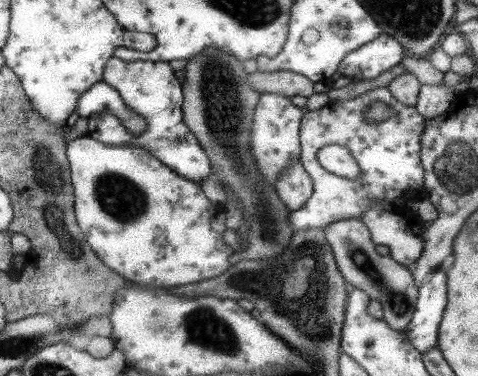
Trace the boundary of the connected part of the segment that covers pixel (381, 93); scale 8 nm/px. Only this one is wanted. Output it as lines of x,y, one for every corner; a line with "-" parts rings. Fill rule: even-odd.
377,87
364,92
364,95
350,99
349,101
329,102
326,106
318,111
305,110
300,126
300,149
301,159
304,169
310,174
314,182
314,195
300,209
290,212
288,223
292,225
292,229
300,231
300,229
325,229
327,225
336,223
336,221
344,219
359,219
364,211
368,211
374,203
394,202
398,197
409,196
410,191
424,191
424,173
422,157
420,157
420,135
424,133
424,125
427,121
424,119
415,107
404,105
398,101
391,93
390,87
-
374,102
382,102
390,107
394,114
389,119
382,122
368,122
366,119
366,109
368,105
-
326,145
342,145
348,147
348,151
352,153
352,157
358,162
360,167
360,178
350,180
350,178
340,177
331,171
323,171
322,165
318,158
321,148

